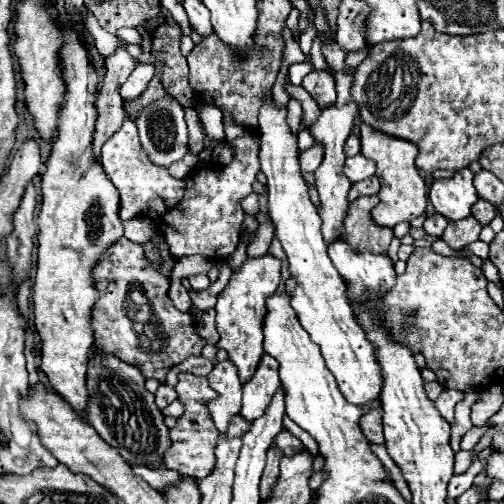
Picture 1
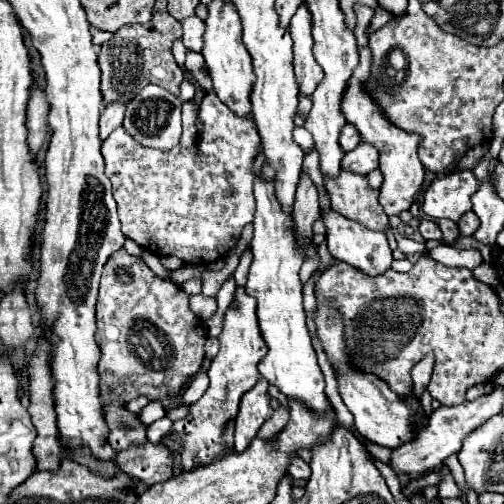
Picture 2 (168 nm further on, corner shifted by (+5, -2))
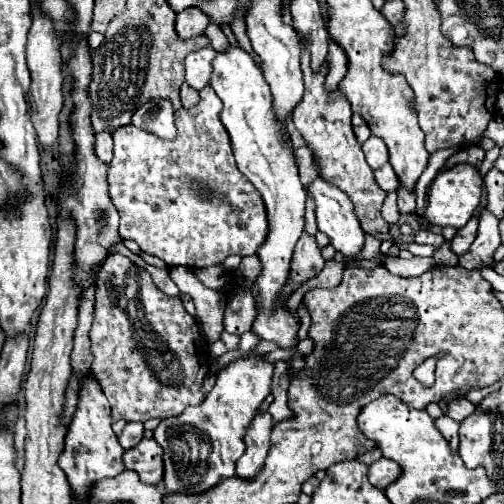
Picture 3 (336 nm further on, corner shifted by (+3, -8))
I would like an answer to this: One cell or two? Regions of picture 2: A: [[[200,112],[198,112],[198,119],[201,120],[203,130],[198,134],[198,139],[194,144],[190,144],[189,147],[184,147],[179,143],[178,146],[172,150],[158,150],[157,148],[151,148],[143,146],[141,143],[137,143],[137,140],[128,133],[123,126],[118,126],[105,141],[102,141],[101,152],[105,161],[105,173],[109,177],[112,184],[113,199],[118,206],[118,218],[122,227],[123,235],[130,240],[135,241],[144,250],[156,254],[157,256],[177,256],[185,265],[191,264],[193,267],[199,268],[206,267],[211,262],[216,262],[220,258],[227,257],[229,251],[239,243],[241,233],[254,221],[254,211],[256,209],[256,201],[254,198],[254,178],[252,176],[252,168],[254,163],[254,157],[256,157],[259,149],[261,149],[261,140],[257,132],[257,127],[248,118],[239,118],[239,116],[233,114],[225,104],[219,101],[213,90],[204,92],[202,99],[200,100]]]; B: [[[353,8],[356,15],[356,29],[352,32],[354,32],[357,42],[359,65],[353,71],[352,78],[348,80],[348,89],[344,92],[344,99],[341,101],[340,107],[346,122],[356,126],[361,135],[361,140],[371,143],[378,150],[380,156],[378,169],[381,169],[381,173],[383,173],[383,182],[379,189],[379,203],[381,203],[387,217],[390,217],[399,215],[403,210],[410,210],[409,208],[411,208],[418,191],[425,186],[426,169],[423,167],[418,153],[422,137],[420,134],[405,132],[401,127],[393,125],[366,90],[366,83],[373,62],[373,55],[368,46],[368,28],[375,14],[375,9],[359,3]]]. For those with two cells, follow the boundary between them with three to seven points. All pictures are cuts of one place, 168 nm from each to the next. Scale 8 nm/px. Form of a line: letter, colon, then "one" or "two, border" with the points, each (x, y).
A: one
B: one

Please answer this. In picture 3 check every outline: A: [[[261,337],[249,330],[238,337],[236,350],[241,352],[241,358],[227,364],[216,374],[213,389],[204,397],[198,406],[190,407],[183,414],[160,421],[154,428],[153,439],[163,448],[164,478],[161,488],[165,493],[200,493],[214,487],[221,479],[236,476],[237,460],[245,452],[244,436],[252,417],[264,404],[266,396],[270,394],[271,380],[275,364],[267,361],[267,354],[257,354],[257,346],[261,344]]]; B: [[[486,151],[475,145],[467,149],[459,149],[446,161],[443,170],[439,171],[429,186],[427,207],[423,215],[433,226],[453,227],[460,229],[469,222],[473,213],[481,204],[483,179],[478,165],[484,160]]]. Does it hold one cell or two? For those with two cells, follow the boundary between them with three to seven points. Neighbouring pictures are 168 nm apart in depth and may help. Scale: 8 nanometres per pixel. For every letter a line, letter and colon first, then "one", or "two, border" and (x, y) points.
A: one
B: two, border (476, 166), (467, 162), (460, 162), (449, 169), (444, 169)

